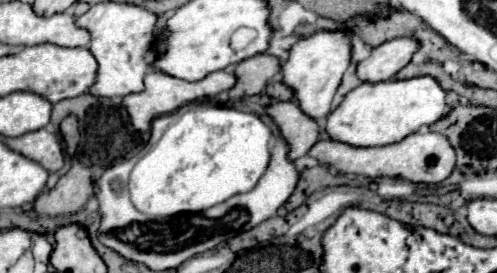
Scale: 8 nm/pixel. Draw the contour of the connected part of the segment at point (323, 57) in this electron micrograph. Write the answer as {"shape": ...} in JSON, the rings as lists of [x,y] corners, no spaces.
{"shape":[[[338,28],[338,30],[320,30],[306,38],[300,38],[290,48],[290,58],[282,66],[284,84],[288,84],[296,92],[296,100],[300,108],[314,120],[324,122],[324,118],[330,114],[334,92],[340,86],[342,74],[350,66],[352,60],[352,30],[350,28]]]}

